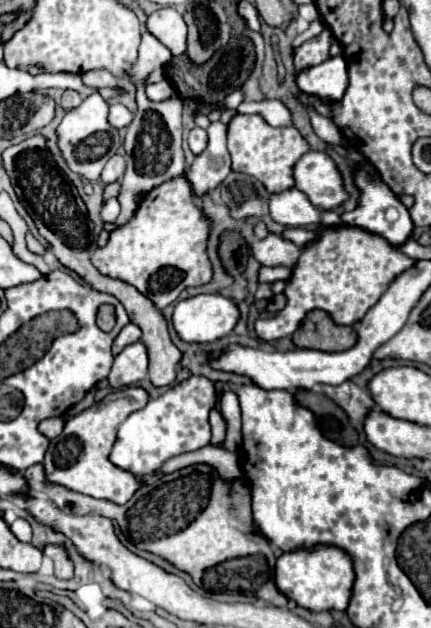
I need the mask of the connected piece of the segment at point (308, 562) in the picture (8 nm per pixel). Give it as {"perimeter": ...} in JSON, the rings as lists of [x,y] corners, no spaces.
{"perimeter":[[[315,545],[311,549],[295,549],[283,553],[275,567],[275,585],[285,595],[291,597],[299,607],[311,611],[345,611],[351,601],[351,589],[355,583],[355,571],[351,557],[331,545]]]}

